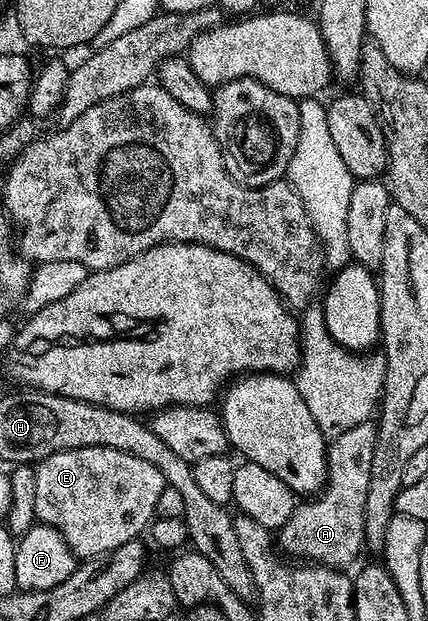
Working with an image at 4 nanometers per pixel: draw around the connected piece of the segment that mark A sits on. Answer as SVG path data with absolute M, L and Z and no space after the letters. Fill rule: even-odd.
M371 420L331 438L327 446L328 475L322 492L305 500L308 501L305 505L297 504L288 522L278 530L278 545L285 554L293 553L296 556L293 558L309 559L329 567L348 567L344 565L350 564L360 549L365 548L366 490L370 488L375 446L376 425Z

